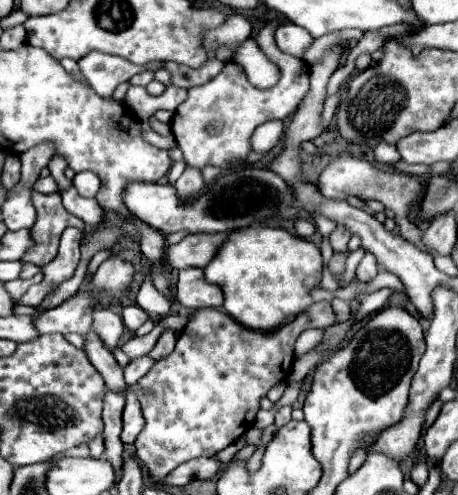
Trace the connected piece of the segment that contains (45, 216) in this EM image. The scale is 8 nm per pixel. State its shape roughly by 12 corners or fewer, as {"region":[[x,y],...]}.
{"region":[[34,192],[30,230],[36,248],[24,260],[44,266],[56,258],[68,226],[84,222],[66,212],[58,192]]}

